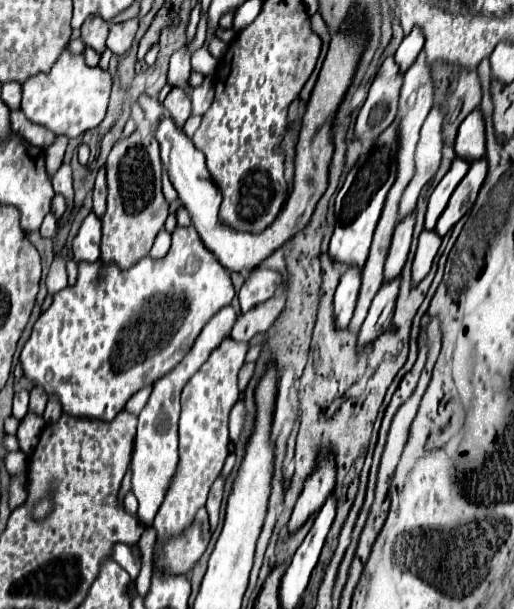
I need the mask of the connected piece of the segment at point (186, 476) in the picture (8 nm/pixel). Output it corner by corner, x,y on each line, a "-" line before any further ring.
228,338
210,358
206,364
188,380
182,390
182,414
180,414
180,464
174,476
174,482
156,514
154,528
158,530
158,540
172,538
180,534
198,508
206,504
208,492
212,482
220,476
222,466
226,462
228,450
228,416
232,406
238,402
240,390
236,384
238,370
244,364
248,352
248,342
236,342

